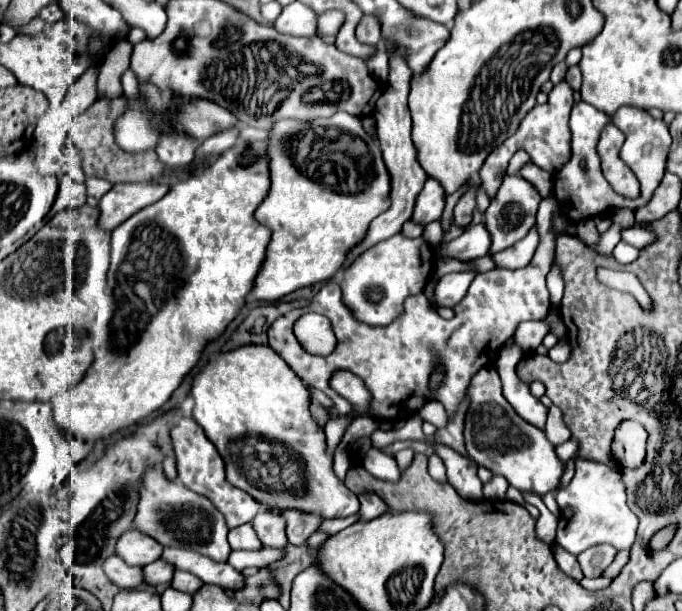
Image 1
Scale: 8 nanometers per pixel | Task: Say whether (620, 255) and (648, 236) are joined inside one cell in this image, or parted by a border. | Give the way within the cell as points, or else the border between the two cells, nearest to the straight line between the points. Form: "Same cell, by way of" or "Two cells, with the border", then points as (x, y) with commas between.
Two cells, with the border (622, 240), (629, 243), (630, 245), (633, 245), (634, 247), (637, 247), (640, 251)

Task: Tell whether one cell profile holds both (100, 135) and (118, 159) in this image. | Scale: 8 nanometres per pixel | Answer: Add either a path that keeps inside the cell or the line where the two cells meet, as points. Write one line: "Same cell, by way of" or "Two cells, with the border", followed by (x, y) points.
Same cell, by way of (107, 140)

